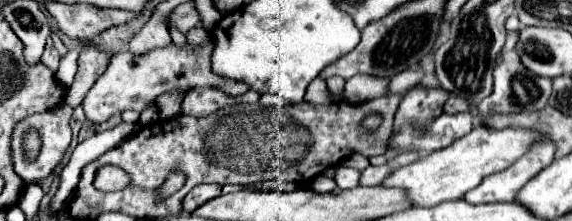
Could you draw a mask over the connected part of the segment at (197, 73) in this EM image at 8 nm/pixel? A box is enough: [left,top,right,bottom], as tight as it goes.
[82,39,250,123]

